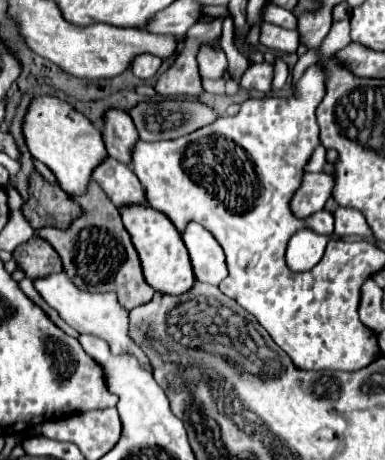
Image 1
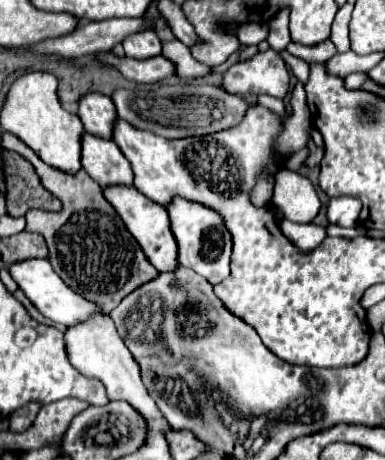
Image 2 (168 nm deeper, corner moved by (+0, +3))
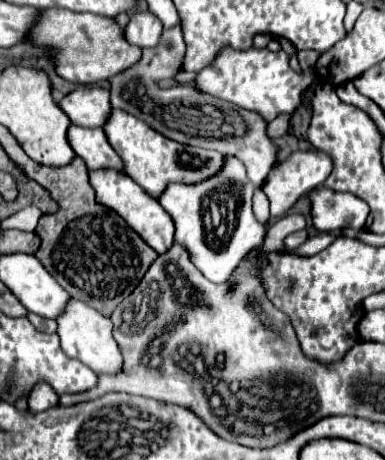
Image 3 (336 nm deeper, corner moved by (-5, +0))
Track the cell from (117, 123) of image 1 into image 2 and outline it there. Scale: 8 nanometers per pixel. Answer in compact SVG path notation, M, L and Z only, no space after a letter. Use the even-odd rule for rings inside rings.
M98 92L84 94L78 100L78 118L84 124L84 130L98 138L112 138L112 124L116 120L114 102Z

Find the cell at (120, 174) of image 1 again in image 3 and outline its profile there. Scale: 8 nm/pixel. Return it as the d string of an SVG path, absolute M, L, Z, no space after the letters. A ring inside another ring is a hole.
M71 125L67 131L67 139L75 153L85 161L89 171L97 169L125 171L123 161L109 145L103 129L79 129L79 125Z

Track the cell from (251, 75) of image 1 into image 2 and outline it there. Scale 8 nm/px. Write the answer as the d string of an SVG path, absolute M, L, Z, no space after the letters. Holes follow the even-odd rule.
M268 48L266 52L254 54L250 60L240 60L240 62L232 64L222 74L222 88L228 94L236 94L236 96L268 94L268 96L274 96L274 98L286 98L286 94L288 94L288 80L290 80L290 76L288 76L288 68L286 68L284 60L280 58L278 52Z

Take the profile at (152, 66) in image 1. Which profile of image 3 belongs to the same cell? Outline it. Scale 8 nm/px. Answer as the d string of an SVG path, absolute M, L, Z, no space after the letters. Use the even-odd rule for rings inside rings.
M149 11L133 13L129 25L125 29L125 39L141 49L153 49L159 45L163 33L163 25L159 25L157 17Z

